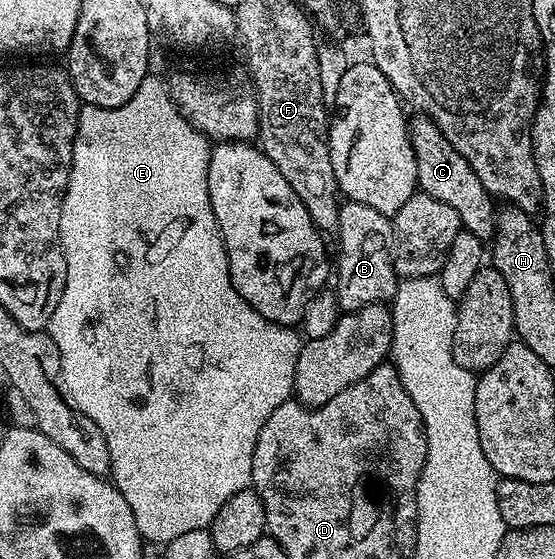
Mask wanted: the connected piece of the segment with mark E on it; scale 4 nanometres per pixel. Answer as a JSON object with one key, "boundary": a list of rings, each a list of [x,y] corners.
{"boundary":[[[156,75],[145,77],[133,98],[114,109],[82,104],[73,144],[71,171],[59,215],[59,235],[61,249],[65,252],[67,279],[63,295],[59,295],[59,303],[55,303],[53,308],[47,332],[59,351],[61,389],[67,400],[80,413],[87,415],[87,419],[91,419],[99,431],[103,431],[103,439],[107,439],[111,480],[123,499],[127,499],[127,507],[131,507],[131,515],[135,515],[135,527],[146,542],[164,543],[187,531],[208,529],[219,507],[223,507],[231,495],[252,486],[251,459],[255,455],[259,431],[263,431],[263,423],[267,423],[271,411],[294,396],[295,365],[303,344],[296,328],[276,325],[274,321],[259,315],[259,311],[255,311],[231,283],[227,251],[217,226],[215,211],[211,211],[211,199],[207,191],[210,148],[205,134],[177,110],[177,105],[169,96],[168,84],[162,78],[160,81]]]}

